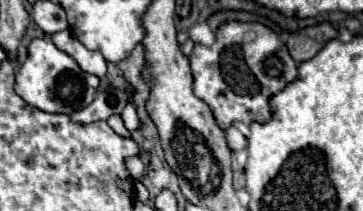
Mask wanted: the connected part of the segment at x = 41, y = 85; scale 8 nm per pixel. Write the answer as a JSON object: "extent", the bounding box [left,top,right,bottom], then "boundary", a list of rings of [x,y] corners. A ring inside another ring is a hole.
{"extent":[16,38,98,114],"boundary":[[[34,38],[28,46],[28,58],[16,74],[16,94],[22,96],[30,106],[44,112],[72,114],[78,108],[88,106],[98,90],[98,78],[80,70],[76,60],[66,52],[58,50],[50,40]]]}

